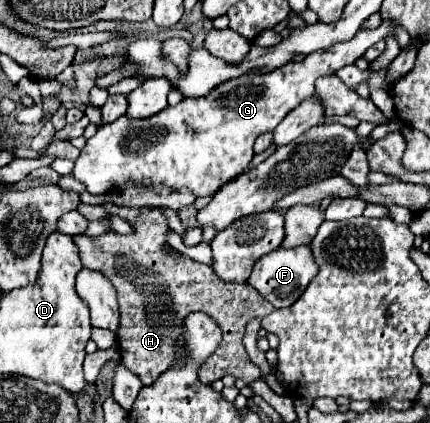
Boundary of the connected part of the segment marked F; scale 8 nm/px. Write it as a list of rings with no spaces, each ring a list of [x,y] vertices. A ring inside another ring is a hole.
[[[310,247],[276,249],[256,261],[248,283],[274,307],[290,307],[302,295],[302,291],[306,289],[306,283],[310,283],[310,279],[314,277],[314,271],[318,271],[318,267],[314,267]]]

